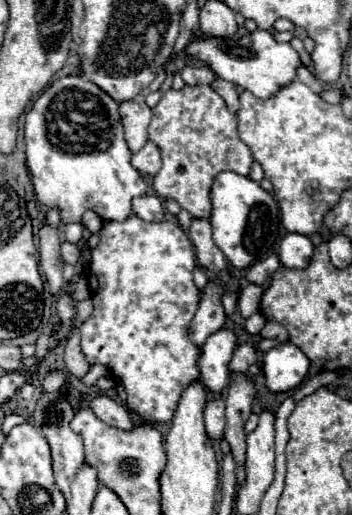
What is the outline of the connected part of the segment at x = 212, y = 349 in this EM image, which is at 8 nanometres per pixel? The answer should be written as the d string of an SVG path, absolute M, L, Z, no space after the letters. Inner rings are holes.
M219 330L201 348L199 380L211 392L221 392L229 384L229 360L237 348L233 330Z

